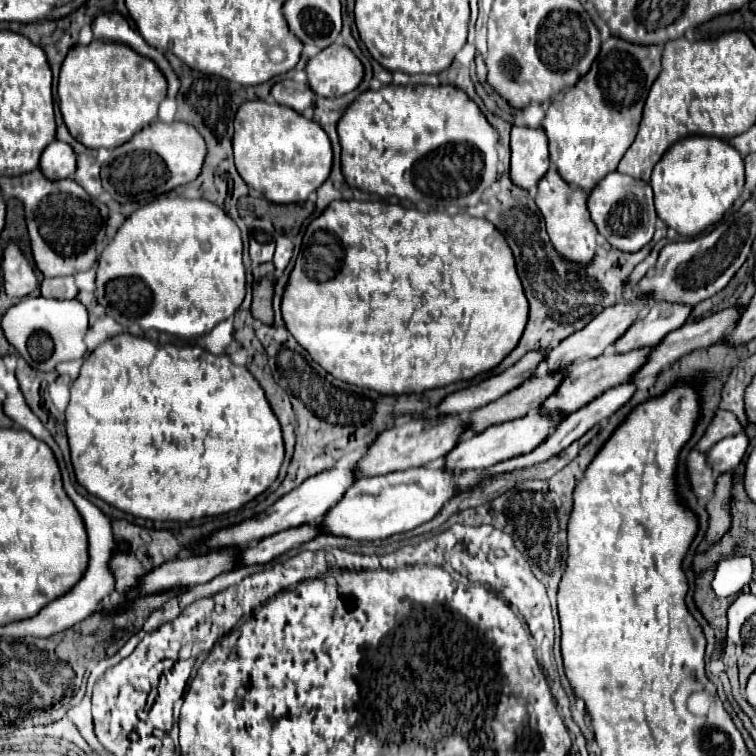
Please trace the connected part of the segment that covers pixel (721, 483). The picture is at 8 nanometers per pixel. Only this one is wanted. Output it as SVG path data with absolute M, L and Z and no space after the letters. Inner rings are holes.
M732 472L720 474L716 480L714 498L706 504L706 510L710 516L708 530L706 530L706 536L704 536L704 540L696 552L706 552L714 542L718 542L728 532L728 528L730 528L730 512L728 512L730 488L732 488Z

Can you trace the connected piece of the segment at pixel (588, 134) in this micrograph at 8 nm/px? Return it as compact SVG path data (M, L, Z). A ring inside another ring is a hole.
M610 36L602 42L594 68L546 110L542 128L548 134L550 160L568 184L592 190L608 172L614 172L636 138L646 96L662 70L662 48L630 44Z

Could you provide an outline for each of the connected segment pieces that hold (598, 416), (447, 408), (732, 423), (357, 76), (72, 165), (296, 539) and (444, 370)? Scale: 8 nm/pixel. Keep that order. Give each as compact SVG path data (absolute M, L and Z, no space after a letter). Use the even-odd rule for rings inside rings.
M626 382L626 384L620 384L620 386L616 386L616 388L610 388L610 390L606 390L602 396L598 396L596 400L592 400L590 404L586 404L584 408L580 408L578 412L574 412L574 414L568 414L566 418L564 418L564 422L548 436L548 440L546 442L542 442L536 450L532 450L530 454L524 454L524 456L518 456L518 458L512 458L512 460L506 460L506 462L502 462L502 464L496 464L494 468L486 468L486 470L474 470L474 472L460 472L460 478L458 478L458 492L462 490L462 488L470 488L470 486L474 486L474 484L478 484L482 478L490 478L490 476L494 476L494 474L502 474L502 472L510 472L510 470L514 470L514 468L524 468L524 466L530 466L530 464L538 464L538 462L544 462L544 460L548 460L550 456L556 456L558 452L562 452L568 444L572 444L574 440L578 440L580 436L584 436L592 426L596 426L596 424L600 424L602 420L606 420L608 416L612 416L618 408L622 408L632 396L634 396L634 392L636 392L636 384L634 382Z
M528 352L518 360L518 364L510 366L502 374L490 376L478 386L472 386L468 390L460 390L456 394L450 394L440 404L440 414L470 414L476 408L482 408L498 398L502 398L506 392L518 388L518 384L526 382L530 376L534 376L534 368L542 364L544 352Z
M718 410L716 416L712 418L712 422L708 424L704 436L698 440L698 444L694 446L698 452L706 454L716 442L720 442L726 436L734 436L738 432L742 432L742 424L736 420L736 416L732 412L726 410Z
M332 44L306 66L310 88L316 96L344 96L352 92L364 78L364 66L344 44Z
M60 140L48 144L40 158L40 170L50 180L72 178L76 172L76 154L72 146Z
M300 524L298 528L282 530L274 536L266 536L254 544L250 544L242 552L242 564L264 564L280 554L288 552L294 546L306 544L318 536L318 524Z
M336 200L316 220L310 222L302 240L302 250L296 258L294 270L290 274L282 298L282 316L290 334L298 340L302 348L310 352L310 356L318 364L322 364L326 372L330 372L334 378L342 382L362 388L372 388L382 394L424 392L430 388L442 388L454 382L472 380L478 374L494 370L518 346L518 340L522 338L522 332L526 328L528 312L530 312L530 304L524 296L522 282L518 280L510 246L506 244L502 232L498 232L498 228L494 228L494 224L490 224L488 220L474 218L470 214L450 216L446 212L434 212L434 210L420 212L416 208L404 208L400 204L358 202L358 200Z

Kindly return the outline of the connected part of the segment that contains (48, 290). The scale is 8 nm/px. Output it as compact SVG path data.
M74 276L44 278L40 290L42 290L44 298L56 298L56 300L72 300L72 298L78 296L78 288L74 284Z

